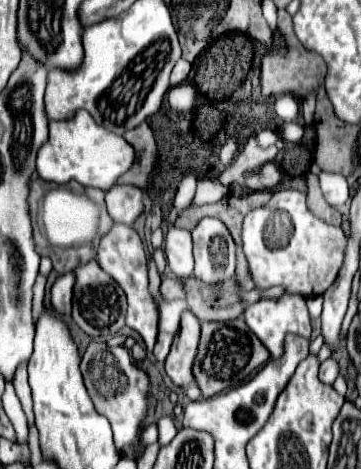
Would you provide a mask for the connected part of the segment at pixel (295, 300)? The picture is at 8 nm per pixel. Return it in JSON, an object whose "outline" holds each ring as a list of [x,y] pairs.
{"outline":[[[283,295],[279,299],[255,301],[255,303],[245,307],[243,319],[245,319],[247,327],[259,337],[259,341],[269,349],[271,359],[281,357],[285,335],[295,333],[295,335],[301,335],[305,339],[309,339],[309,335],[311,335],[311,321],[307,315],[307,305],[305,305],[305,299],[299,295]]]}

